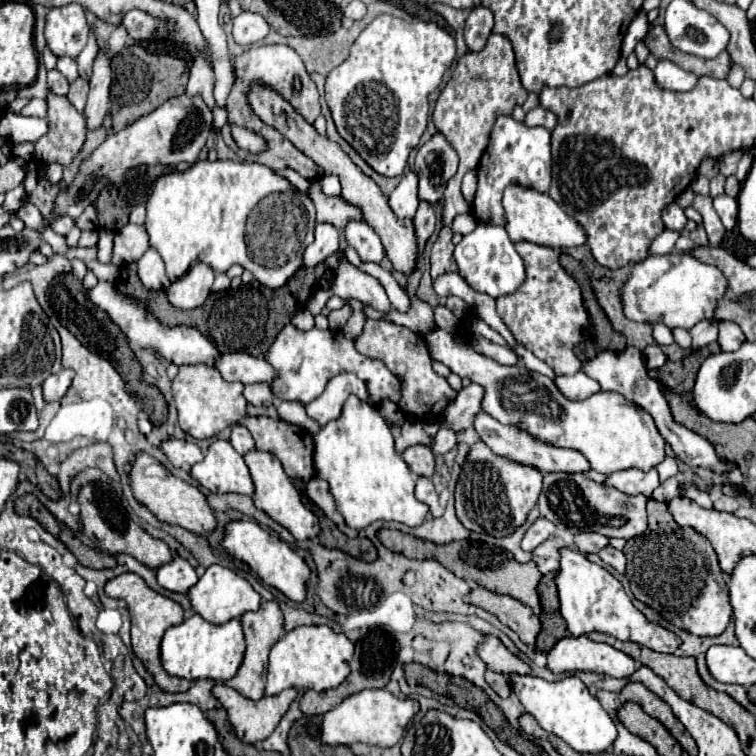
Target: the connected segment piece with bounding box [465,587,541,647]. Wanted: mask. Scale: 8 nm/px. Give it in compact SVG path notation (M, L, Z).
M475 587L465 597L465 601L493 613L503 625L513 629L525 645L529 647L535 645L535 639L541 631L541 623L539 623L539 617L521 601L507 595L491 593L489 589L483 589L483 587Z

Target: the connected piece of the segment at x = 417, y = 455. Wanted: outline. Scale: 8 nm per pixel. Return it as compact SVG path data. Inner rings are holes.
M423 445L407 447L403 451L403 459L415 475L431 477L435 473L435 455L429 447L423 447Z

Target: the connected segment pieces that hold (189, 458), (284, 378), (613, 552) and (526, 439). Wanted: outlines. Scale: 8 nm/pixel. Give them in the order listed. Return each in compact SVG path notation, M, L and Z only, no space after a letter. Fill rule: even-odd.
M179 439L165 441L161 445L161 451L167 455L167 459L171 461L171 465L177 467L177 469L189 469L197 461L203 459L203 453L201 453L201 449L195 443L179 441Z
M285 325L265 359L277 369L277 379L271 383L271 389L275 397L283 401L289 399L307 405L313 399L317 399L323 393L329 379L339 373L355 373L361 381L365 381L369 393L367 401L373 407L379 407L387 399L393 403L399 403L401 399L401 385L397 377L381 361L371 361L369 357L357 353L353 341L347 339L341 331L319 331L317 327L313 327L311 331L303 333L293 325Z
M607 545L607 547L603 547L597 555L601 557L603 563L611 565L617 573L625 573L625 557L623 557L621 551L617 551L617 549L613 549L613 547Z
M479 413L475 417L475 431L479 433L479 437L483 439L483 443L497 455L501 457L507 457L509 461L515 461L515 463L521 463L521 465L529 465L529 467L535 467L539 469L541 473L555 473L555 471L565 471L565 473L583 473L589 469L587 465L587 459L579 453L579 451L573 451L573 449L563 449L563 447L553 447L553 445L547 445L539 439L533 439L527 431L523 431L519 425L503 425L499 423L497 419L493 419L491 415L487 413Z

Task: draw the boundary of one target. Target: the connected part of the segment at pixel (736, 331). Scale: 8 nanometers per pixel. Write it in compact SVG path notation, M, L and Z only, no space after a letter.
M721 321L719 323L719 345L721 351L735 351L745 341L743 331L733 321Z

